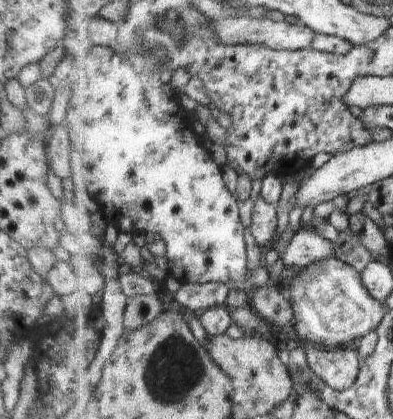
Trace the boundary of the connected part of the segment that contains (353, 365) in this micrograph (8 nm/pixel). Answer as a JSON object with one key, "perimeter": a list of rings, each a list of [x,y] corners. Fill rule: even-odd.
{"perimeter":[[[323,345],[308,349],[311,368],[335,390],[350,389],[360,376],[362,358],[359,351],[349,347],[325,350]]]}

